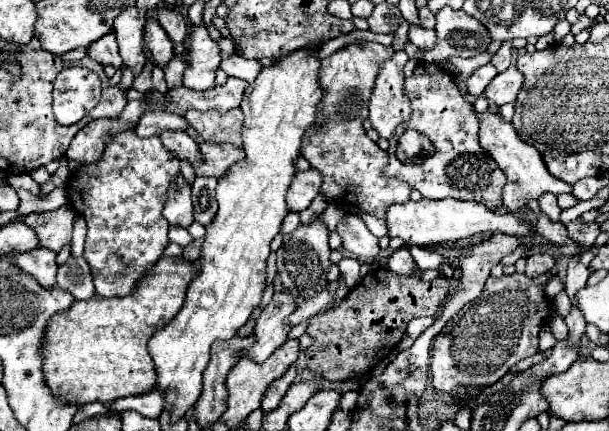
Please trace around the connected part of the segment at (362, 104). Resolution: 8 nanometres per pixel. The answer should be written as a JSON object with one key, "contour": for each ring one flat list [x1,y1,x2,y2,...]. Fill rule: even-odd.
{"contour":[[380,43,348,45,334,55,320,61,318,83,324,91,318,103,318,121,306,131,300,155,304,155,312,169,320,171,320,193,328,195,334,203,350,203,366,213,386,219,386,209,394,203,406,203,410,199,410,187,402,181,382,179,382,167,386,167,388,153,368,139,362,123,368,119,368,103,374,89,380,67,394,55,392,47]]}

